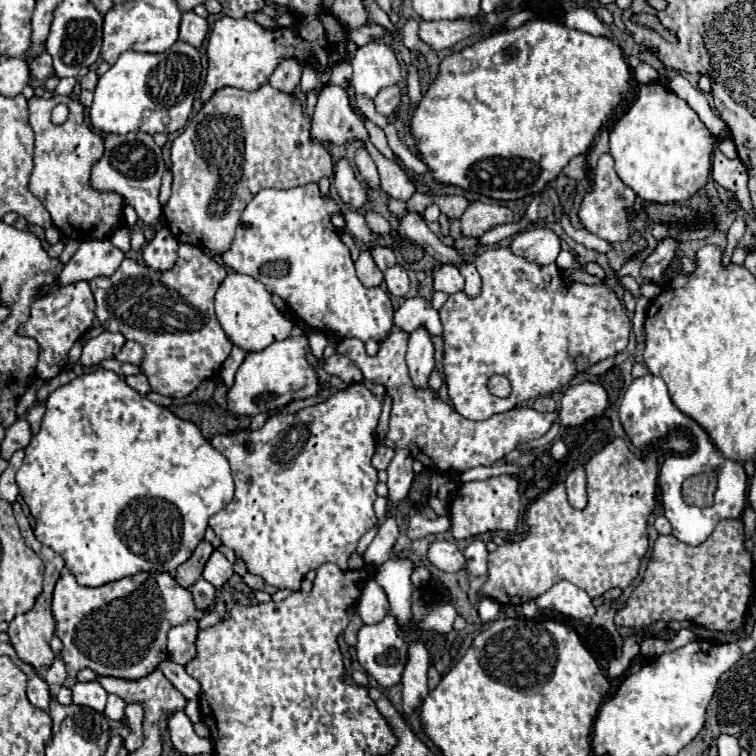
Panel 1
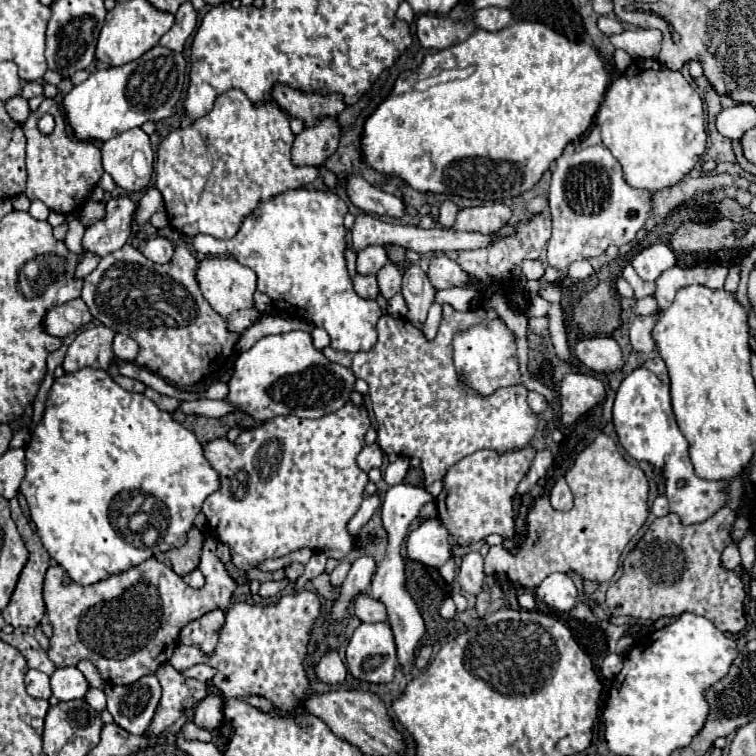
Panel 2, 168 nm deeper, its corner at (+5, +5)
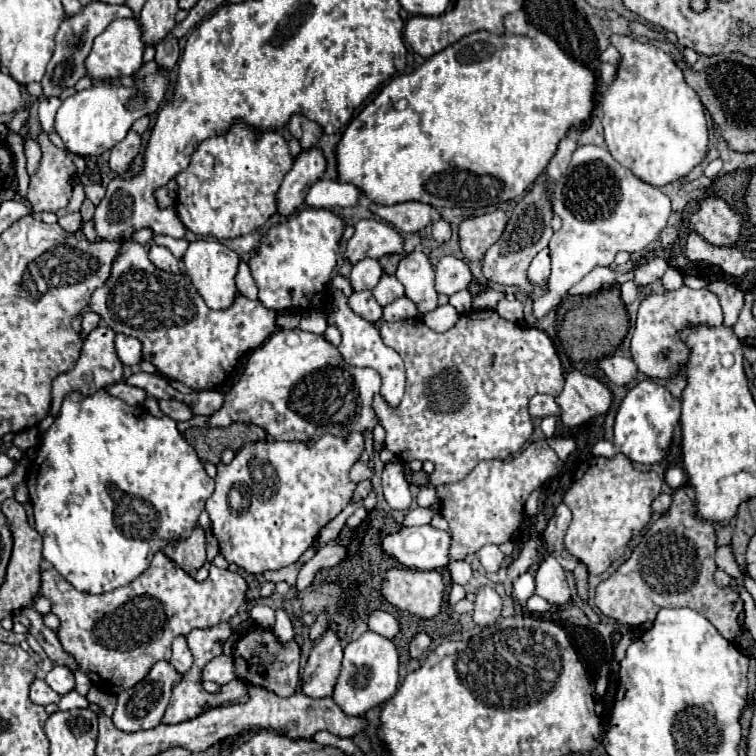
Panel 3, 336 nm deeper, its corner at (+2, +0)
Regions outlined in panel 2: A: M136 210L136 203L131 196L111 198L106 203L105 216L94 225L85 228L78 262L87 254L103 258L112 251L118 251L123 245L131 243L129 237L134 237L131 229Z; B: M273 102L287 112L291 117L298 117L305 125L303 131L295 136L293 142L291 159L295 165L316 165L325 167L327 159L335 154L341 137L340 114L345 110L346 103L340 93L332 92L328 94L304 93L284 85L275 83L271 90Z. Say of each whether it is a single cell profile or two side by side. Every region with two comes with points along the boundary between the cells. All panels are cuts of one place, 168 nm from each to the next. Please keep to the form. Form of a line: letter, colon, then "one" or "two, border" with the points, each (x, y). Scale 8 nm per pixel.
A: one
B: two, border (338, 117), (320, 117), (312, 125), (305, 126)

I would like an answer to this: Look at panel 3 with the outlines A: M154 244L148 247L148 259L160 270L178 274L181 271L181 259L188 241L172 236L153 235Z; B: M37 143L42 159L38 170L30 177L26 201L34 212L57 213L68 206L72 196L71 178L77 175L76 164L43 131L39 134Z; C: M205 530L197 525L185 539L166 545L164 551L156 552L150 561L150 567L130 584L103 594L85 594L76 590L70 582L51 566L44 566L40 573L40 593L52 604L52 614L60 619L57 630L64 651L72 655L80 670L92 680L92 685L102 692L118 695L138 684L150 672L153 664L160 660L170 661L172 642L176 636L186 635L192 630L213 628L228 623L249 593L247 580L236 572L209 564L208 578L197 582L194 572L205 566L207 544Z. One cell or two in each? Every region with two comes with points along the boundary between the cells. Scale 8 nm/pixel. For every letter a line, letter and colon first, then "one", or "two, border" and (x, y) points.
A: two, border (154, 243), (164, 245), (180, 259)
B: one
C: two, border (163, 551), (165, 555), (192, 575)

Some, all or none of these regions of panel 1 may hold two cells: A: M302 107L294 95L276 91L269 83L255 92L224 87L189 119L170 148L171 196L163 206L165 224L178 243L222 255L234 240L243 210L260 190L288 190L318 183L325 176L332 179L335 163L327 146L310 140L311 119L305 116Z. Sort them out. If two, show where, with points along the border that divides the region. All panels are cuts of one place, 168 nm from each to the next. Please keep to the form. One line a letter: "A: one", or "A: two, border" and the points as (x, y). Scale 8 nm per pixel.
A: one

